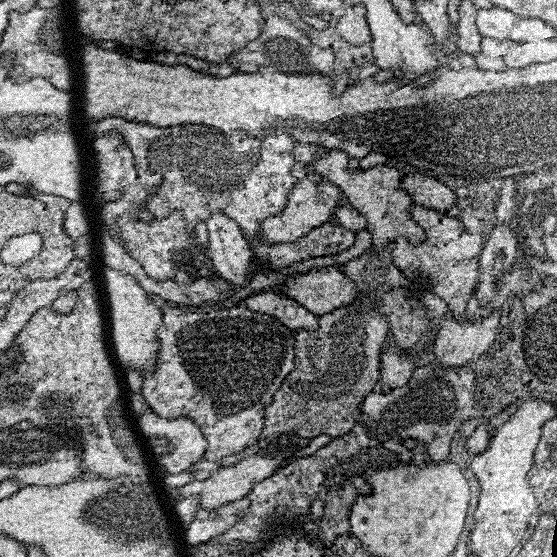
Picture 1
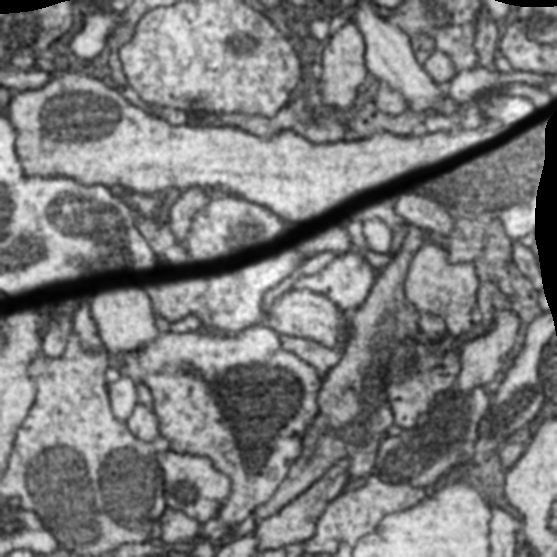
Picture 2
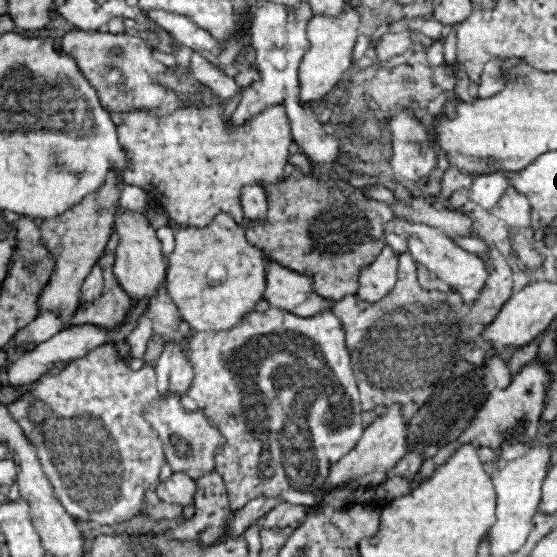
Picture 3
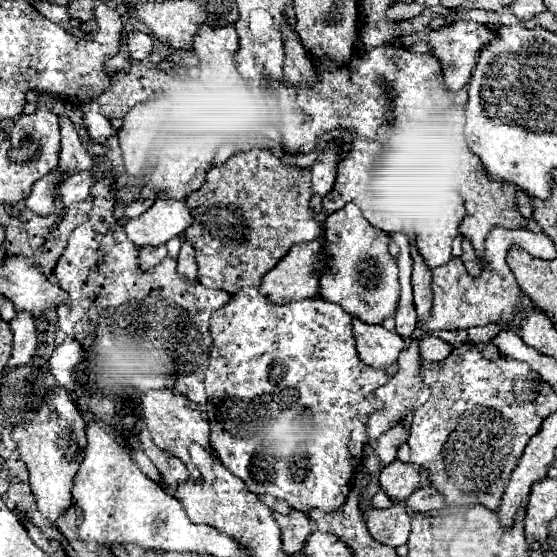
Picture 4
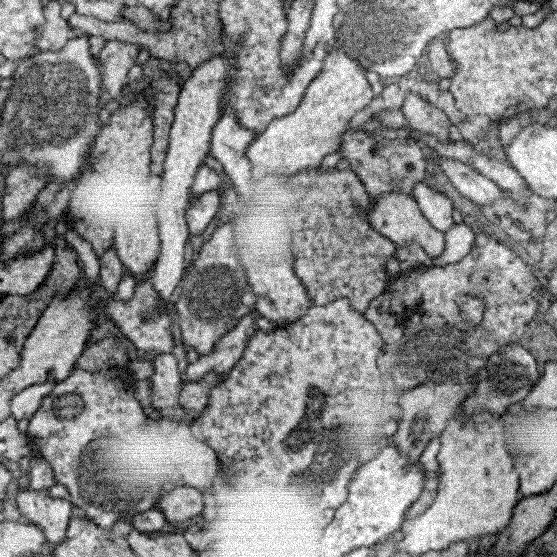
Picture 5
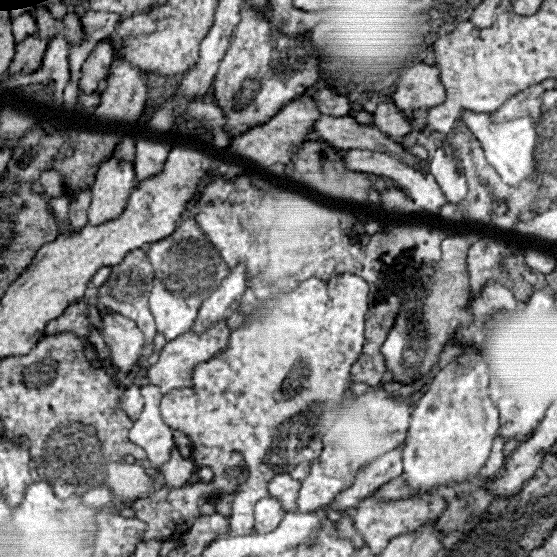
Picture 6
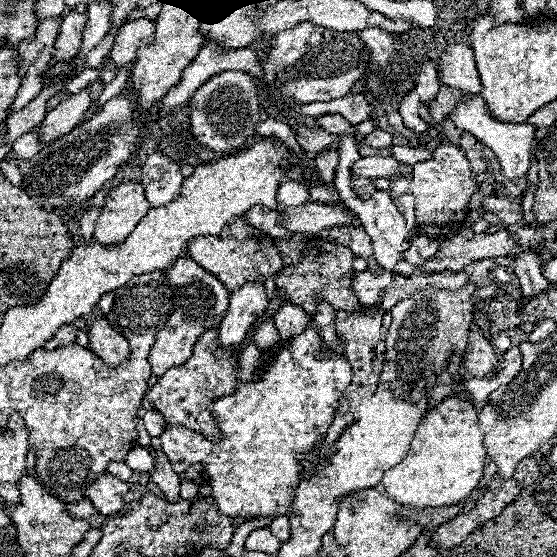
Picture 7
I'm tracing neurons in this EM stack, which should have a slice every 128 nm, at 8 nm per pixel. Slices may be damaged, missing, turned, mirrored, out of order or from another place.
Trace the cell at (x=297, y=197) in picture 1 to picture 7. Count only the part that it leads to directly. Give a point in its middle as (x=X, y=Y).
(x=200, y=302)

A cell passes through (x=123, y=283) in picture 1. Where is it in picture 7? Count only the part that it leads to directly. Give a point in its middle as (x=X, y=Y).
(x=126, y=206)

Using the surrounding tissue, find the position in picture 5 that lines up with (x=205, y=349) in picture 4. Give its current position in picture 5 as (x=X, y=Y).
(x=380, y=364)

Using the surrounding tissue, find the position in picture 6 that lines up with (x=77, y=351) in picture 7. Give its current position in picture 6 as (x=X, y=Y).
(x=76, y=330)

